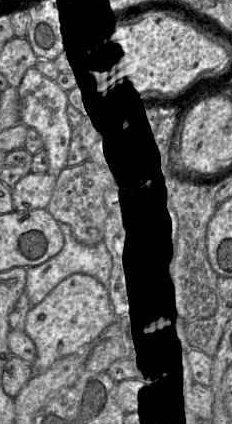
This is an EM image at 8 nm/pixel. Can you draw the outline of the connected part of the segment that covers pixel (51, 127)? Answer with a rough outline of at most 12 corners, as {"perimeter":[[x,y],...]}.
{"perimeter":[[36,67],[17,88],[20,122],[35,129],[47,173],[67,167],[68,93]]}

